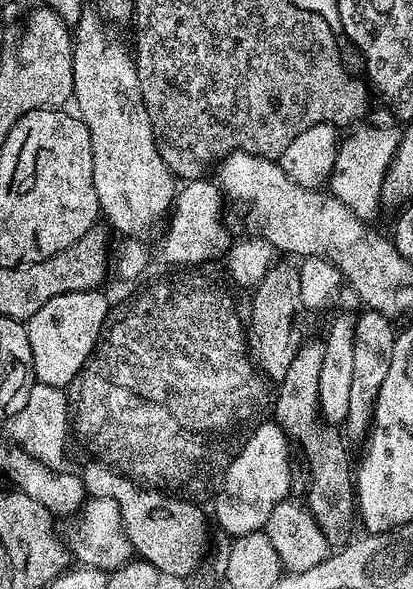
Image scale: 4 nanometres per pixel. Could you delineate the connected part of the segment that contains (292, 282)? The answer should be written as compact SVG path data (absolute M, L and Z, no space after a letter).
M277 260L273 262L270 272L262 276L262 280L250 294L256 299L256 309L253 311L252 343L256 354L259 354L263 361L259 371L265 379L276 384L282 380L282 376L286 376L298 348L302 345L300 314L303 315L305 309L302 304L302 291L298 284L299 271L300 267L295 261Z

